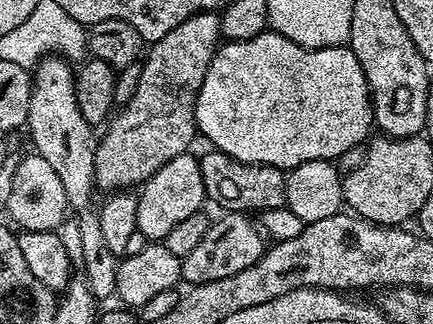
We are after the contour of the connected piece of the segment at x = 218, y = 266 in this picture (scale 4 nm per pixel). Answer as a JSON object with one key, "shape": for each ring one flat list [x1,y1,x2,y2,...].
{"shape":[[225,212,209,224,205,237,203,237,193,249,190,255,180,258,180,276,185,286,201,285,202,283,214,283,214,279,226,279,226,275,238,275,238,271,246,271,250,263,258,263,266,248,266,237,259,224,247,213]]}

